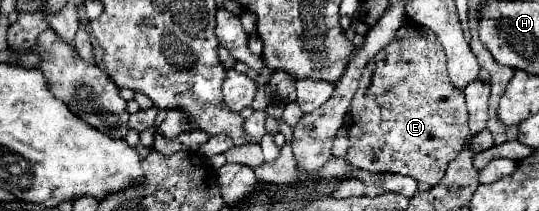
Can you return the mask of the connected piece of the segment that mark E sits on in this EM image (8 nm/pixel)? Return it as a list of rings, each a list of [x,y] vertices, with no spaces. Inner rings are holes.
[[[406,19],[398,29],[396,39],[382,49],[364,69],[358,93],[350,105],[352,125],[348,127],[348,161],[354,167],[374,173],[402,173],[414,177],[418,183],[436,185],[442,181],[448,163],[462,151],[468,137],[468,113],[464,93],[454,89],[446,71],[444,49],[430,33],[430,29]]]

